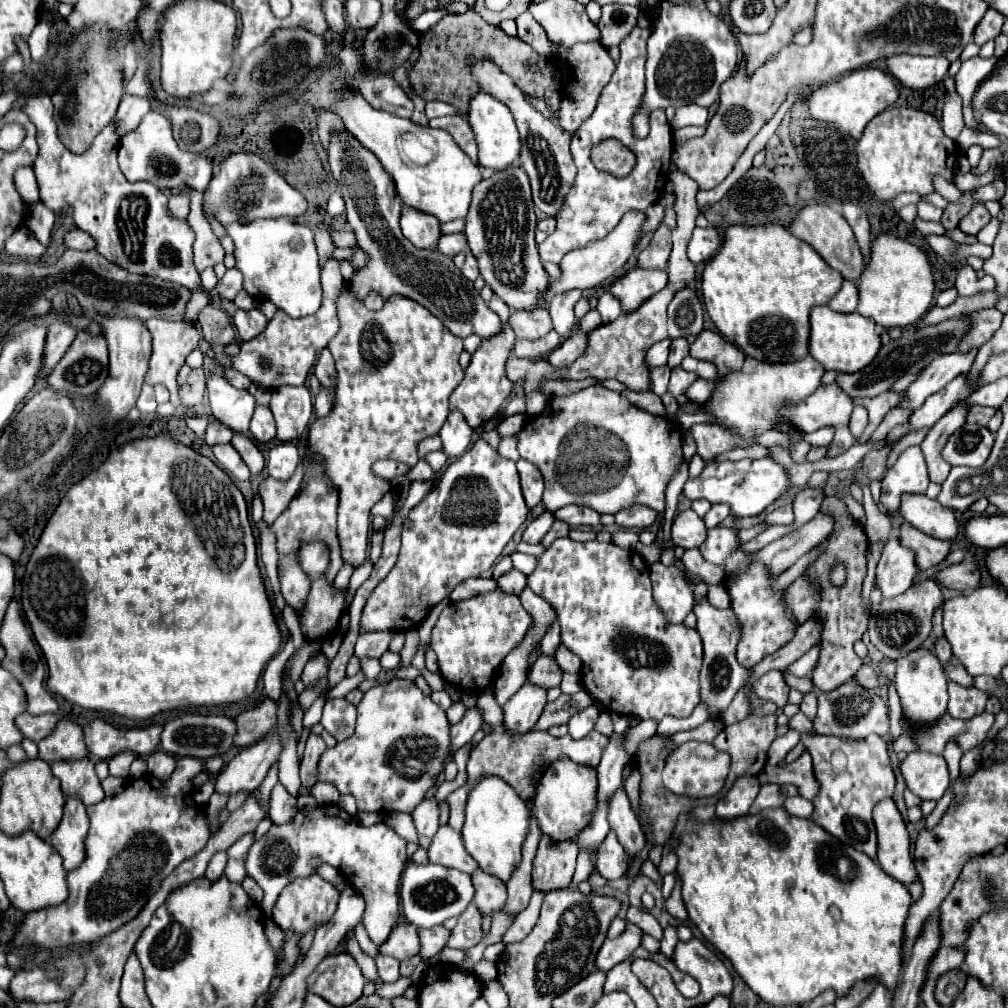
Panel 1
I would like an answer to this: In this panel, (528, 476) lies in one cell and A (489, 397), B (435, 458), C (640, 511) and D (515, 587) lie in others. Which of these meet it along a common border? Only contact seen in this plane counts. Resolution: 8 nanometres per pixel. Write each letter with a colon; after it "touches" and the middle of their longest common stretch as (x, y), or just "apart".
A: apart
B: apart
C: apart
D: apart

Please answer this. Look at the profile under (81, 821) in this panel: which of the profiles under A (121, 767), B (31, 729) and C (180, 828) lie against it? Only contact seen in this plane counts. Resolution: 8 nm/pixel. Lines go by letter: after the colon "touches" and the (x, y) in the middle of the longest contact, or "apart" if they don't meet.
A: apart
B: apart
C: touches (83, 840)

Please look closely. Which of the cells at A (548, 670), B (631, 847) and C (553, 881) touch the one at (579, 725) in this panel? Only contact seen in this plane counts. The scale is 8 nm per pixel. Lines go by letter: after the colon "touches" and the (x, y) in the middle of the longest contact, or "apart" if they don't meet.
A: apart
B: apart
C: apart

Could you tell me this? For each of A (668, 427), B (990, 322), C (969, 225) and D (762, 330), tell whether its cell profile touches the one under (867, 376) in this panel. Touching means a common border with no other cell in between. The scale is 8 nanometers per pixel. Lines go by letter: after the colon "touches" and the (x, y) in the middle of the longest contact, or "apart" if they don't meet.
A: apart
B: touches (964, 333)
C: apart
D: apart

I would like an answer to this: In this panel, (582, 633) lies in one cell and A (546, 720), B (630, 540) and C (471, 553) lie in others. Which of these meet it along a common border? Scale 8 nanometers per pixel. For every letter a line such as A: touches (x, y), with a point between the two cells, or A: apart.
A: touches (588, 692)
B: touches (621, 547)
C: apart

